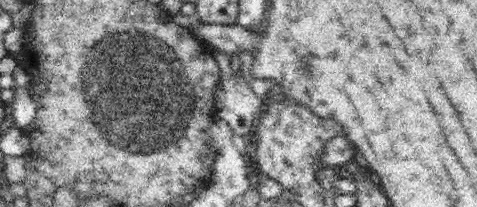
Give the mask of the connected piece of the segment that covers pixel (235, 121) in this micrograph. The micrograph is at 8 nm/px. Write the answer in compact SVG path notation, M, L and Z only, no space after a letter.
M236 75L228 81L220 79L214 99L218 117L230 125L234 137L246 137L250 131L256 131L262 103L246 81Z

